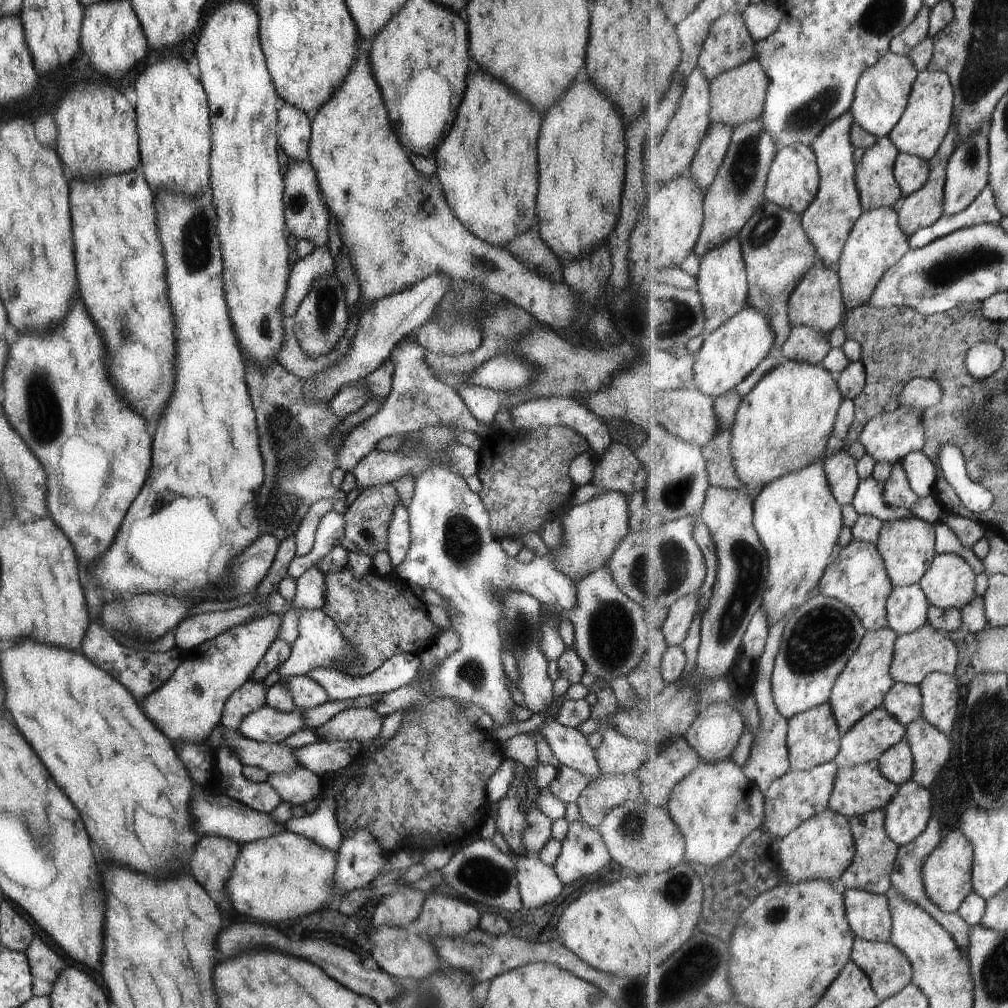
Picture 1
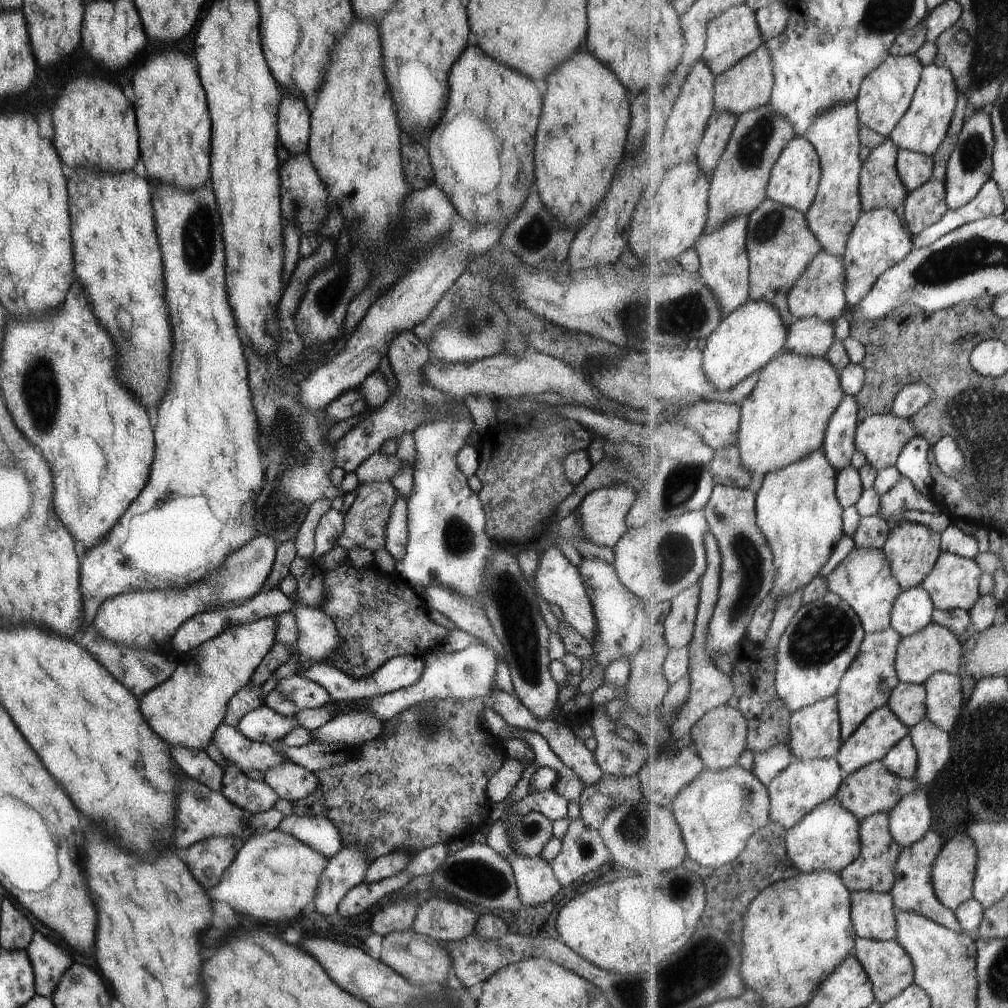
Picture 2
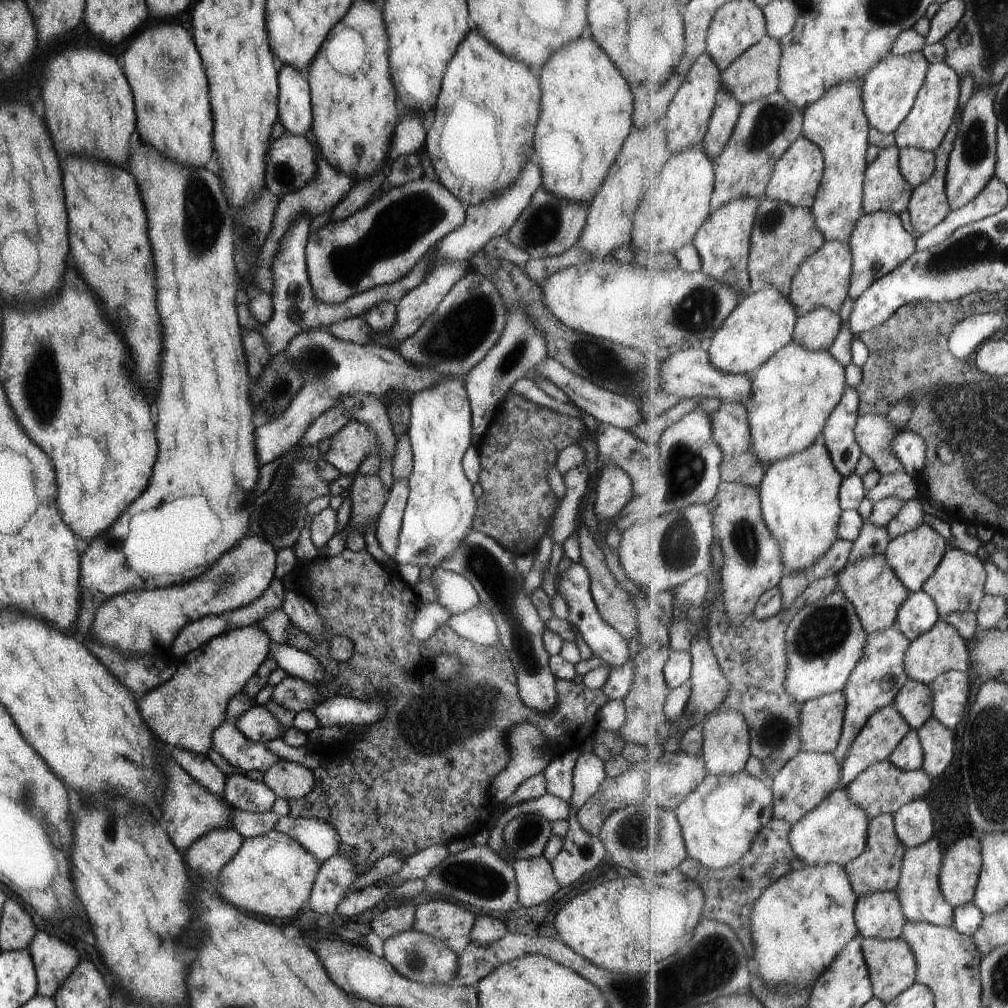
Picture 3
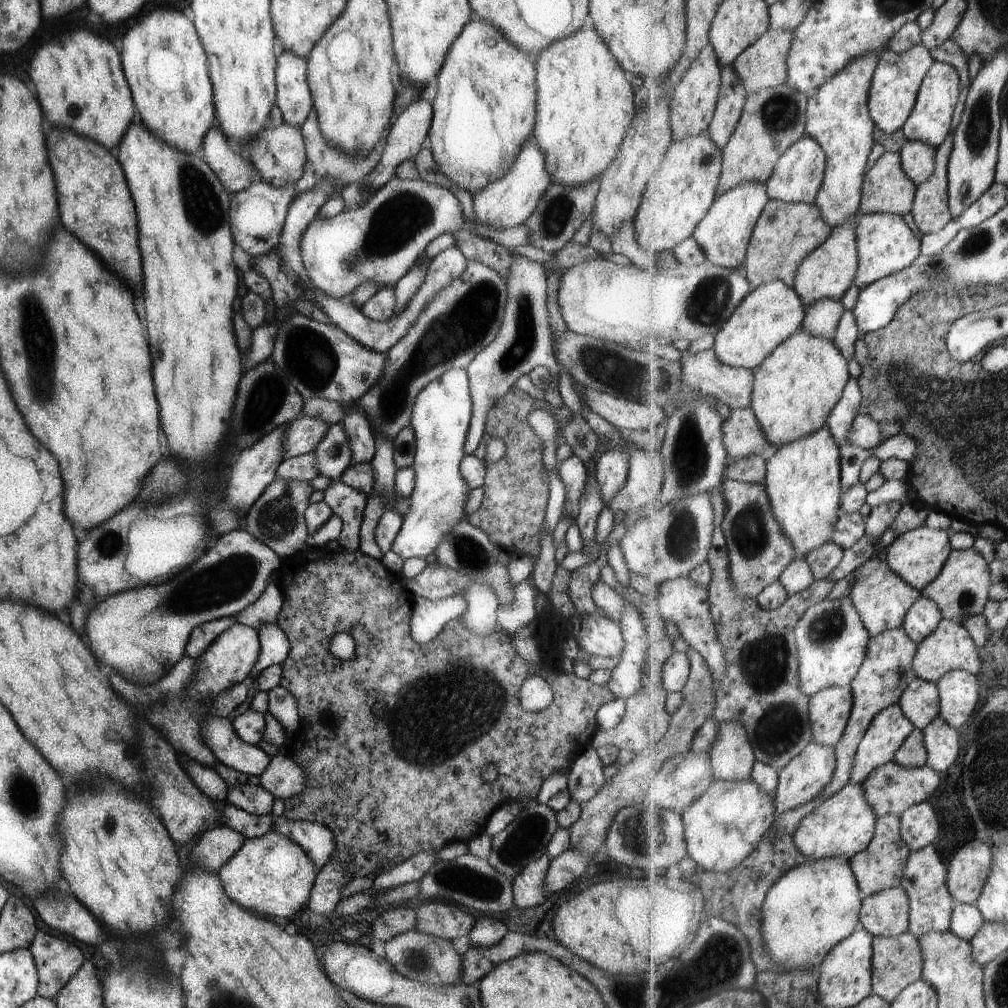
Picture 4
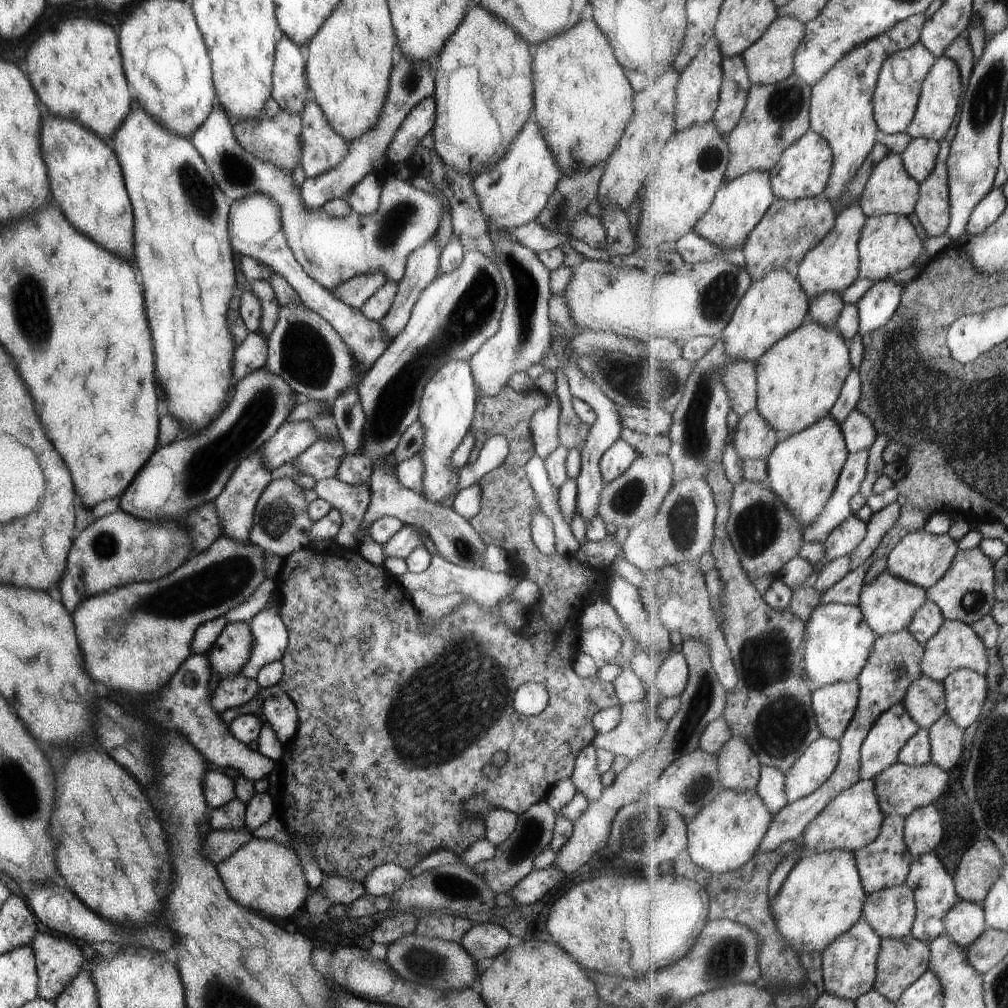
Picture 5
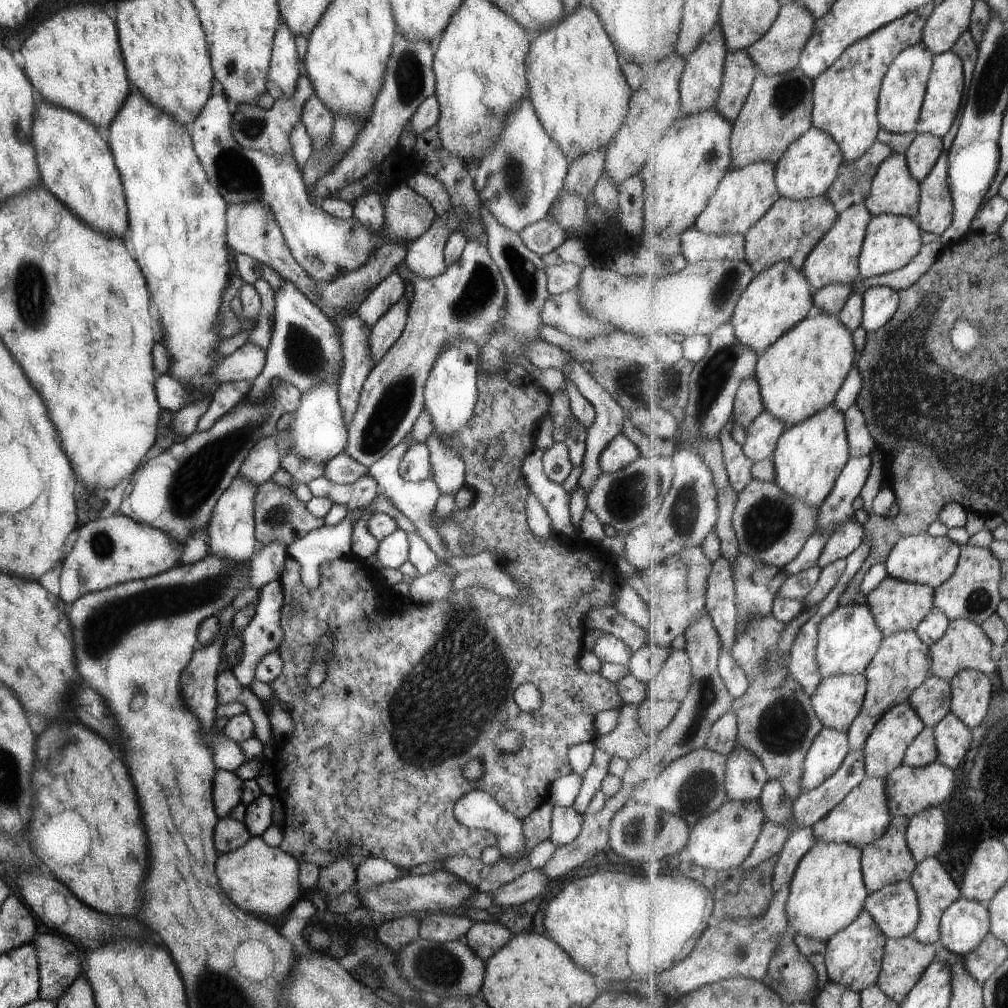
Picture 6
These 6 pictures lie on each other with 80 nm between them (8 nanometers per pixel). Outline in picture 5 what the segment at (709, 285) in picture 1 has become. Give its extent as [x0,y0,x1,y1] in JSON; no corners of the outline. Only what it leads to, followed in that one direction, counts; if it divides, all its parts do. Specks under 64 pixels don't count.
[694,172,777,255]

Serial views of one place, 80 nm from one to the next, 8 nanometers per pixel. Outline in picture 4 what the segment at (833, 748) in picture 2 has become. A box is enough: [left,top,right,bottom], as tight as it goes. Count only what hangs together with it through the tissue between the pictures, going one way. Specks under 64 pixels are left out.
[809,686,853,747]

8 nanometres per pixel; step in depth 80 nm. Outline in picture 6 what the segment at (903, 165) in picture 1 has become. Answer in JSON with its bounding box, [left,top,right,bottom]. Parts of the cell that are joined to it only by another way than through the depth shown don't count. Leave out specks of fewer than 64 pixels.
[906,133,943,183]

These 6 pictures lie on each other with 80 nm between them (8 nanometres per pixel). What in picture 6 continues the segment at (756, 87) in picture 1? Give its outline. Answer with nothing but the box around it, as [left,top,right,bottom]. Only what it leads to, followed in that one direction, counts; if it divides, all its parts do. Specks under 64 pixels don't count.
[747,2,816,76]

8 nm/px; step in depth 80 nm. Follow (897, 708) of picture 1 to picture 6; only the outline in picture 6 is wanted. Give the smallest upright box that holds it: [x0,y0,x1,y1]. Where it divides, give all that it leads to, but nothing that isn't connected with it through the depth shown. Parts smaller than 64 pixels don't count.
[908,675,952,728]

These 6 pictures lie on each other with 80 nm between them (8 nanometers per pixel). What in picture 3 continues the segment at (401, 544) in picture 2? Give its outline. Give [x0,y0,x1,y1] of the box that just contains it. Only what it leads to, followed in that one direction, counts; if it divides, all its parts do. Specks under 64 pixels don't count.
[374,482,408,557]

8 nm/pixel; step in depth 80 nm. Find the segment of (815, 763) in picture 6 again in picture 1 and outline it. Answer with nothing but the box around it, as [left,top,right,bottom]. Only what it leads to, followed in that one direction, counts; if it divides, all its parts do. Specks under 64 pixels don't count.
[761,761,838,840]

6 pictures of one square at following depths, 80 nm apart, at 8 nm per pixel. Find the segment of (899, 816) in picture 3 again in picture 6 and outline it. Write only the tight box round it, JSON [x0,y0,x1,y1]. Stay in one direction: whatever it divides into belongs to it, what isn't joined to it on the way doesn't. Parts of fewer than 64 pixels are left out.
[906,807,947,863]

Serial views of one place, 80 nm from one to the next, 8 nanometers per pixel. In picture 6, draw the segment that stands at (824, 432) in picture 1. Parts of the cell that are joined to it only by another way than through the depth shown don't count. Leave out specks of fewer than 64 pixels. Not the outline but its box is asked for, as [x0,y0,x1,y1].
[756,312,856,428]

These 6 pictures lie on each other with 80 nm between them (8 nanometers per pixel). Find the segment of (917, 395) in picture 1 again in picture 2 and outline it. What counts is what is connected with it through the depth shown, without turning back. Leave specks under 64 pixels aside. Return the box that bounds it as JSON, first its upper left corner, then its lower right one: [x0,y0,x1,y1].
[891,382,936,419]

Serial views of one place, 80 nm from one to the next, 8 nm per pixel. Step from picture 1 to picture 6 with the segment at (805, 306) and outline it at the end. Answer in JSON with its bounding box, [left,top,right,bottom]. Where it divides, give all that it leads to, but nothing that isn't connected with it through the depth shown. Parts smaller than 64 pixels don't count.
[802,204,874,293]

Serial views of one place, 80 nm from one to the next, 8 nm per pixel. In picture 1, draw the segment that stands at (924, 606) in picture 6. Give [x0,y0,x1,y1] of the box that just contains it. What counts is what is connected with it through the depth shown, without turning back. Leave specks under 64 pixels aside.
[818,538,895,631]

